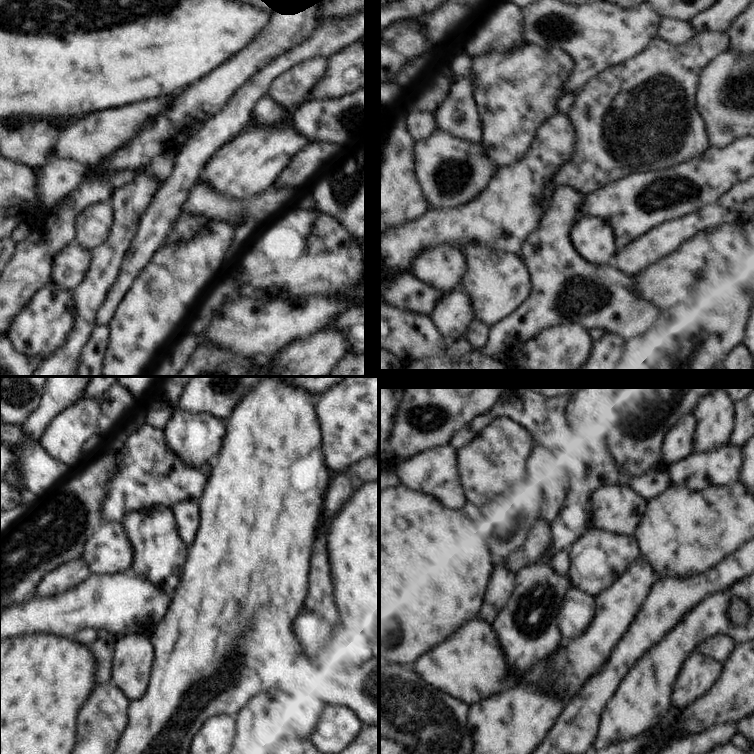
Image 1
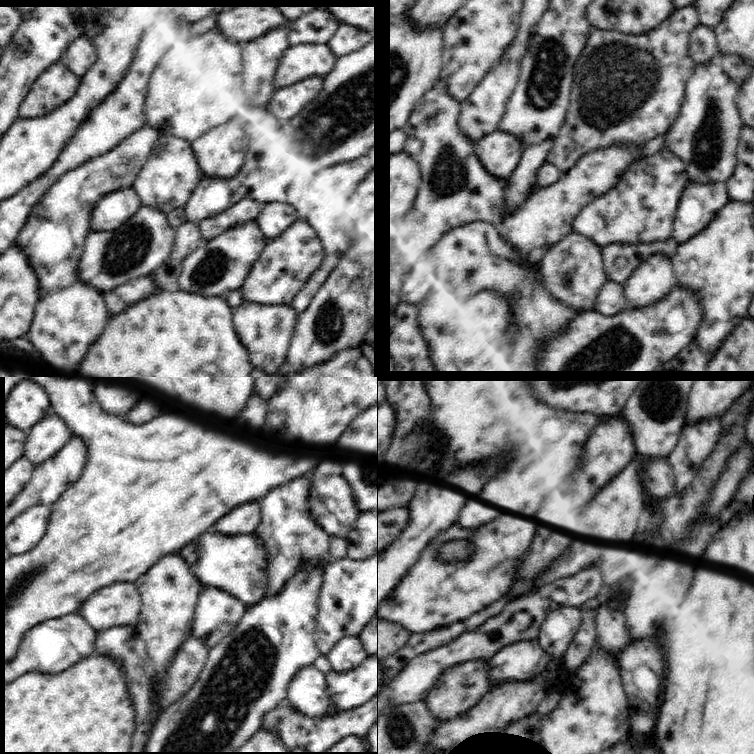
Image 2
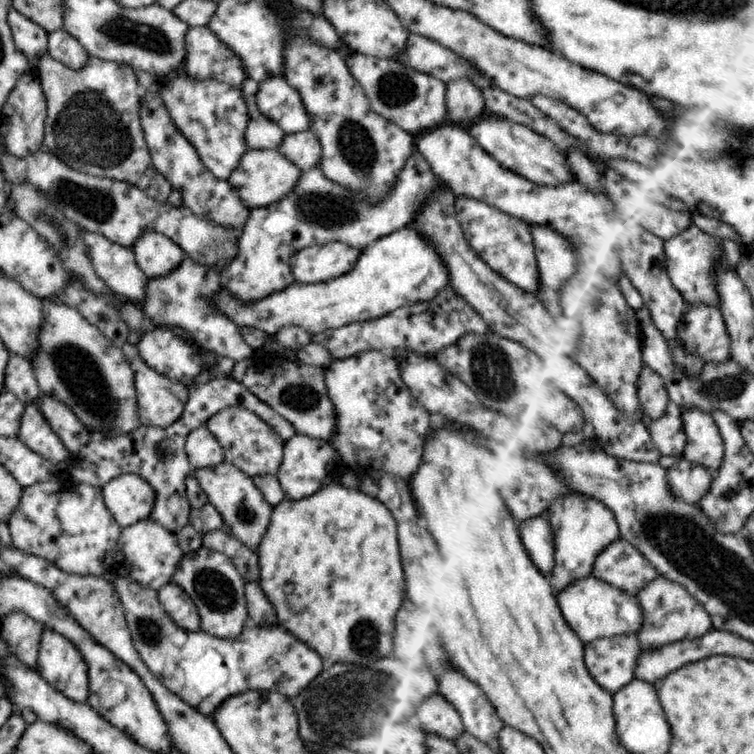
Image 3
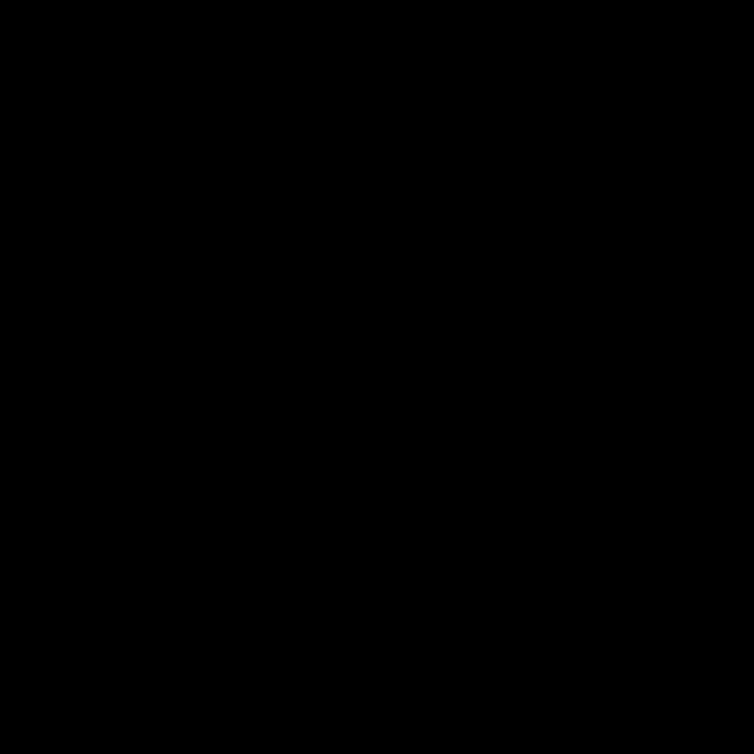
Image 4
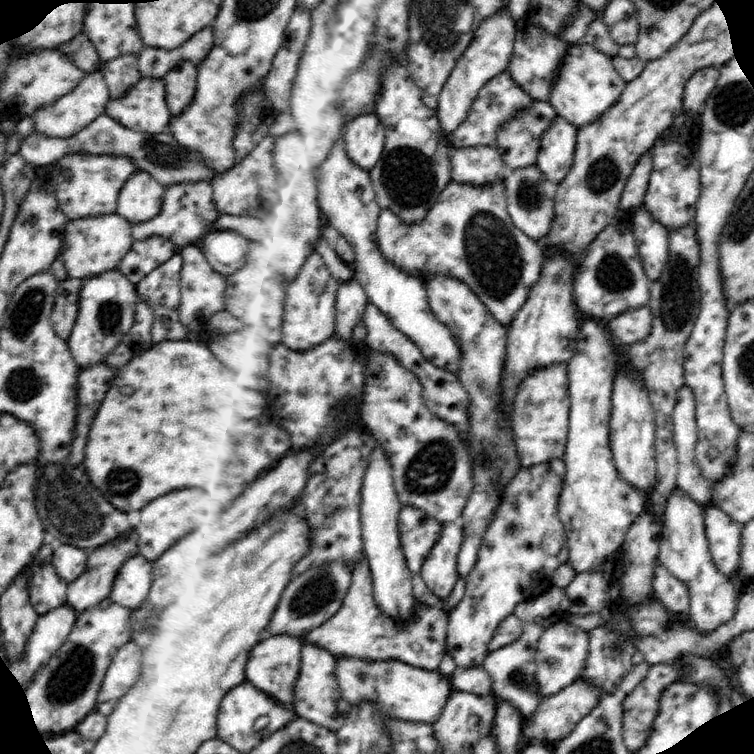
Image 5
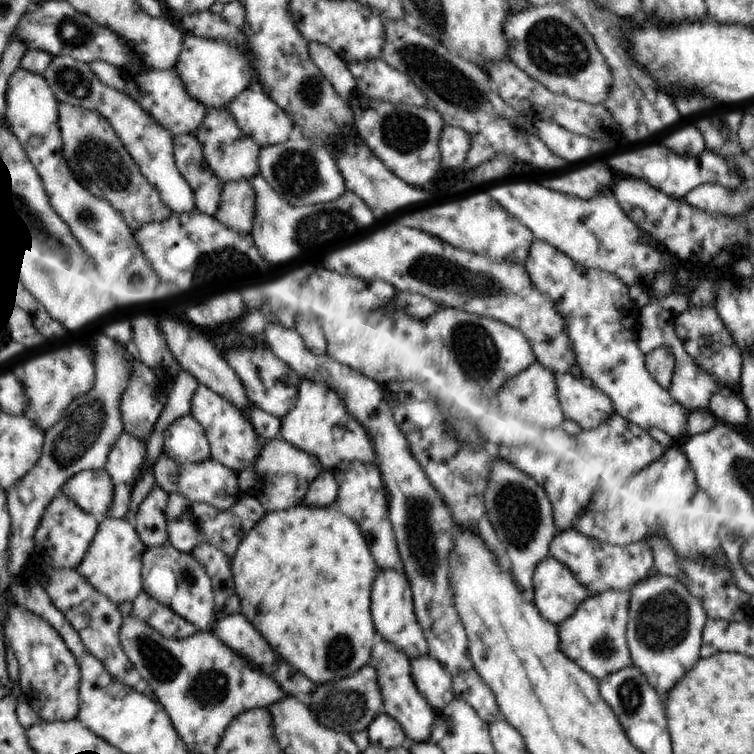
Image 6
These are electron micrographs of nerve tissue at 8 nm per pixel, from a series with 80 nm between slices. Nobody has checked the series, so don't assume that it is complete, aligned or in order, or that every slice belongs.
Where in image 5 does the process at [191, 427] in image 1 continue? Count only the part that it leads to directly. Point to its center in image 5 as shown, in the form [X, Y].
[417, 533]

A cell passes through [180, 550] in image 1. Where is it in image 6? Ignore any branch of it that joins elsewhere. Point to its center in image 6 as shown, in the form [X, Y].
[571, 477]

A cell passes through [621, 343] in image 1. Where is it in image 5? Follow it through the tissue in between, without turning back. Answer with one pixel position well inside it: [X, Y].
[246, 188]

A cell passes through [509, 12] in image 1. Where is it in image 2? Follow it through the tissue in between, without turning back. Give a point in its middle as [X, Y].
[699, 201]

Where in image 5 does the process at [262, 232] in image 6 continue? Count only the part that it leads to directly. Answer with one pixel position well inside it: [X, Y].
[467, 232]

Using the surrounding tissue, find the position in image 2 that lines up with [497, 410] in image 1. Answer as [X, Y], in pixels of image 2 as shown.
[333, 262]

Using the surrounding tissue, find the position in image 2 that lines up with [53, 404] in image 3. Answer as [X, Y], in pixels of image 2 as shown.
[322, 74]

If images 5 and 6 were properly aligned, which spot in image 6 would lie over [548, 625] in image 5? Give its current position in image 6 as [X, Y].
[675, 329]

